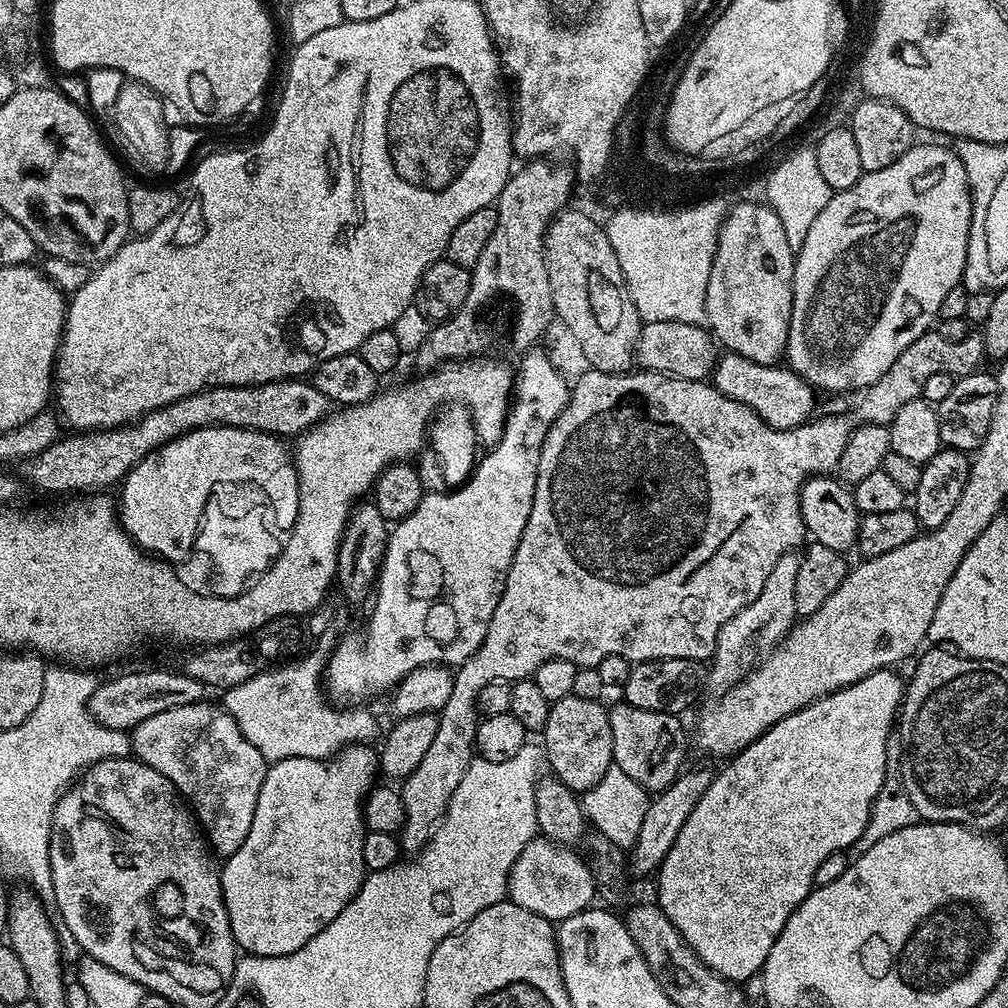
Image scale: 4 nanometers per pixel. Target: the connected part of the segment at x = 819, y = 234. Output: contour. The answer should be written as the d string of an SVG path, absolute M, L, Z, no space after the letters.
M913 143L911 148L890 166L883 170L865 172L850 186L841 192L833 192L830 202L814 218L810 231L806 234L806 242L795 253L794 282L792 283L792 317L788 327L787 367L797 372L813 389L824 392L852 392L855 388L866 390L874 382L894 366L894 361L910 342L914 342L929 331L937 323L942 306L942 298L950 294L950 290L961 287L966 266L966 246L970 242L970 226L972 225L972 194L968 187L968 175L958 153L944 144Z

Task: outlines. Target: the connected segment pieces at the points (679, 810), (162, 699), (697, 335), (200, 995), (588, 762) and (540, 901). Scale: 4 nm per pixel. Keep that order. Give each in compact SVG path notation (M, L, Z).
M704 766L689 767L680 773L674 783L664 792L657 793L648 803L646 815L642 818L642 827L638 830L638 838L630 850L630 868L638 874L648 874L659 869L678 831L685 825L685 820L690 816L690 811L698 804L698 799L710 786L714 772Z
M156 668L153 672L124 672L113 680L99 683L90 696L88 709L92 717L110 730L128 732L136 728L138 722L162 714L162 710L174 710L174 706L199 704L205 699L206 689L194 678L184 675L183 671L163 672Z
M647 322L636 343L635 363L641 369L661 372L674 380L702 380L711 377L718 359L717 341L707 327L690 322Z
M135 758L119 760L103 760L85 768L82 775L60 797L54 810L52 838L50 840L50 868L52 870L52 893L56 908L64 919L70 935L85 953L85 957L102 962L102 966L110 966L119 972L134 974L136 980L148 992L156 992L165 996L173 1006L180 1004L216 1004L228 992L232 984L232 976L238 972L238 945L230 930L230 918L226 914L226 906L222 898L220 885L220 869L205 833L202 831L191 807L186 803L175 786L158 770Z
M567 696L555 701L548 709L546 726L542 733L542 752L551 775L561 780L574 793L583 794L598 786L613 768L614 738L610 734L608 708L600 700Z
M531 840L518 856L510 872L507 899L542 918L559 922L578 914L597 899L595 880L589 865L575 856L568 846L553 844L550 840Z

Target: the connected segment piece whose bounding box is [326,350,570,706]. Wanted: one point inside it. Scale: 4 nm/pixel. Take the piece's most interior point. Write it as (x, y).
(444, 568)

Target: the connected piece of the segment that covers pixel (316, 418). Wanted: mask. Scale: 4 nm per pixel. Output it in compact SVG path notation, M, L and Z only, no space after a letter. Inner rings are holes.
M304 378L254 386L208 388L205 392L190 394L170 406L154 410L134 424L123 424L115 430L93 430L87 434L65 435L37 456L23 461L23 479L28 479L44 492L98 494L108 490L104 488L111 484L119 485L133 466L142 462L142 458L184 432L214 424L226 424L235 428L249 428L255 432L271 432L281 438L296 438L320 421L327 420L329 415L330 401L326 394L322 394L322 390L318 390Z

